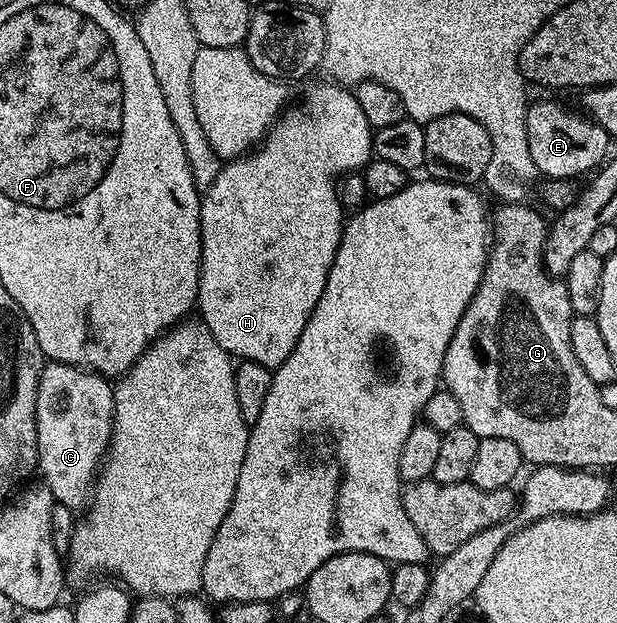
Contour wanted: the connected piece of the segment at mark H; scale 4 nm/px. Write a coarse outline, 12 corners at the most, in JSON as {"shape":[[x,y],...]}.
{"shape":[[313,86],[199,202],[198,316],[278,369],[373,157]]}

